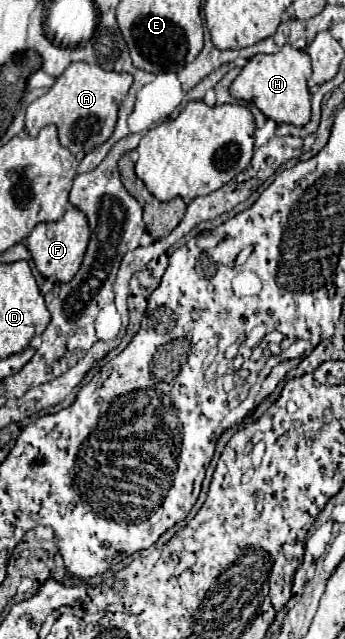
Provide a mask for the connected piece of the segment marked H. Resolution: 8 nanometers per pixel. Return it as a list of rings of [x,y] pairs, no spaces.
[[[284,45],[274,55],[254,55],[240,75],[230,85],[230,95],[254,103],[268,119],[280,123],[290,123],[304,127],[310,121],[310,93],[306,87],[308,77],[312,75],[310,57],[306,51],[298,51],[290,45]]]

